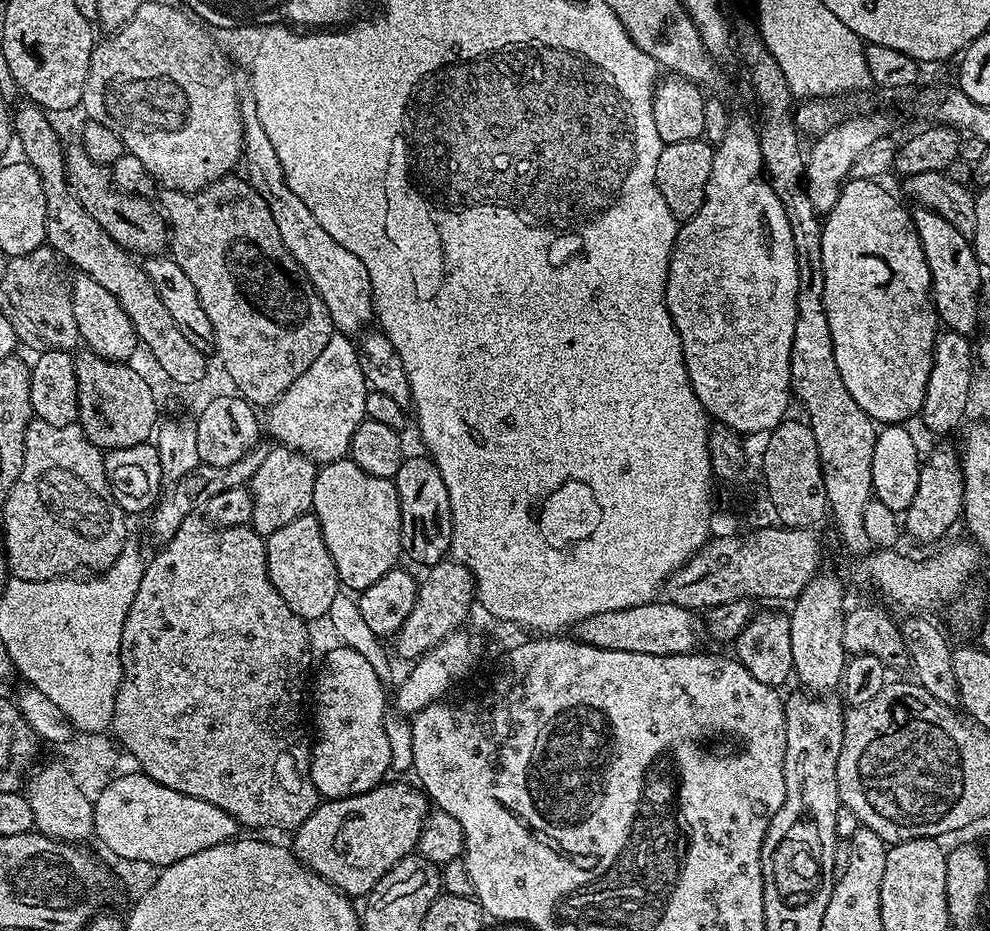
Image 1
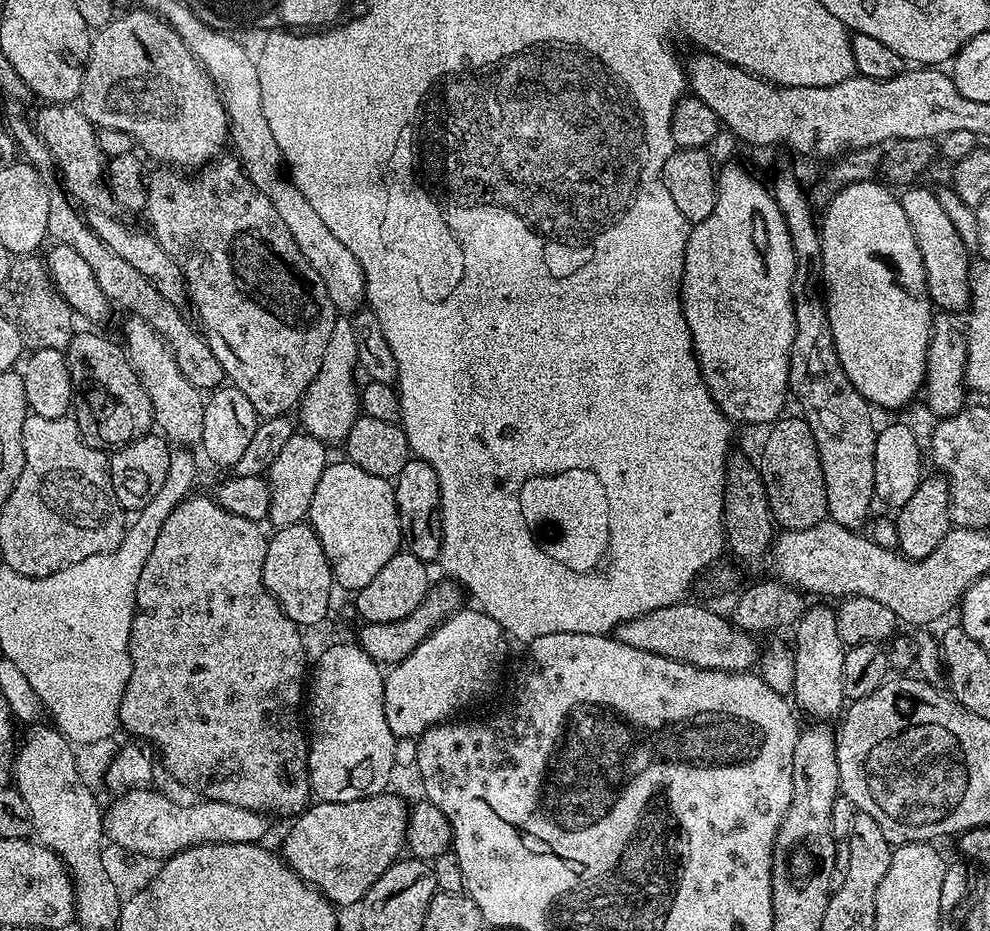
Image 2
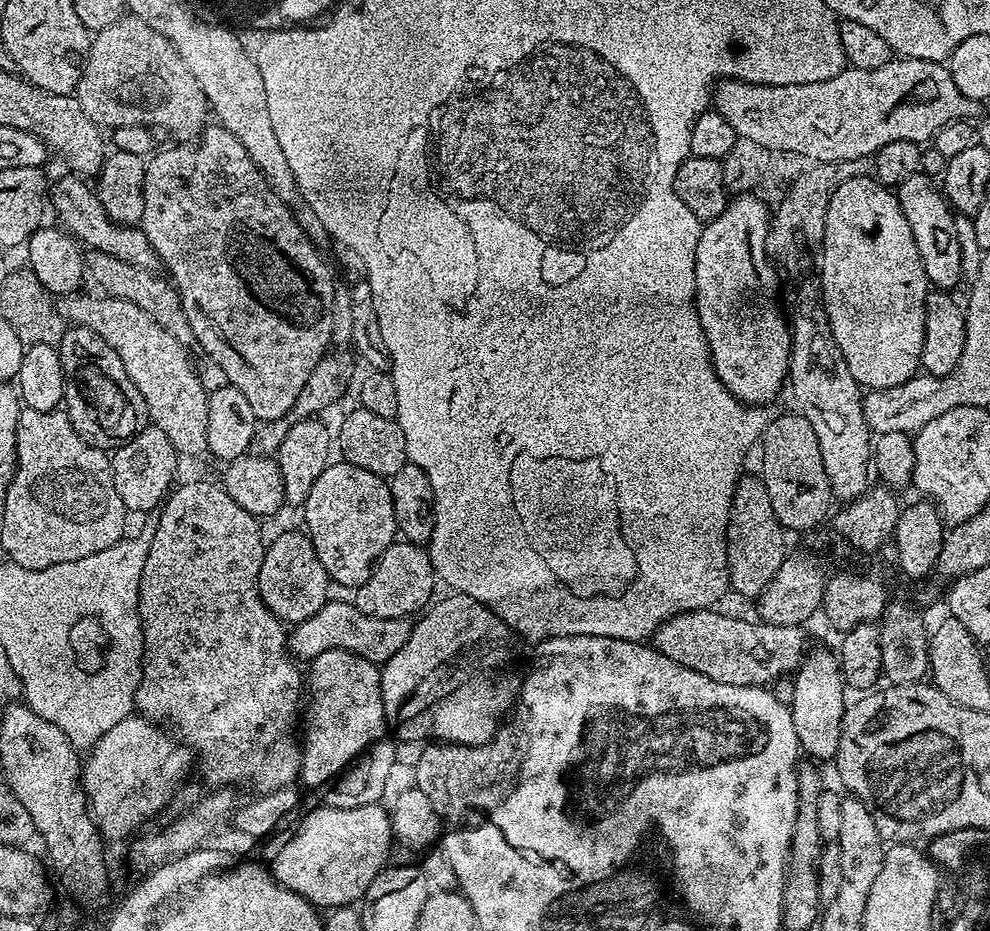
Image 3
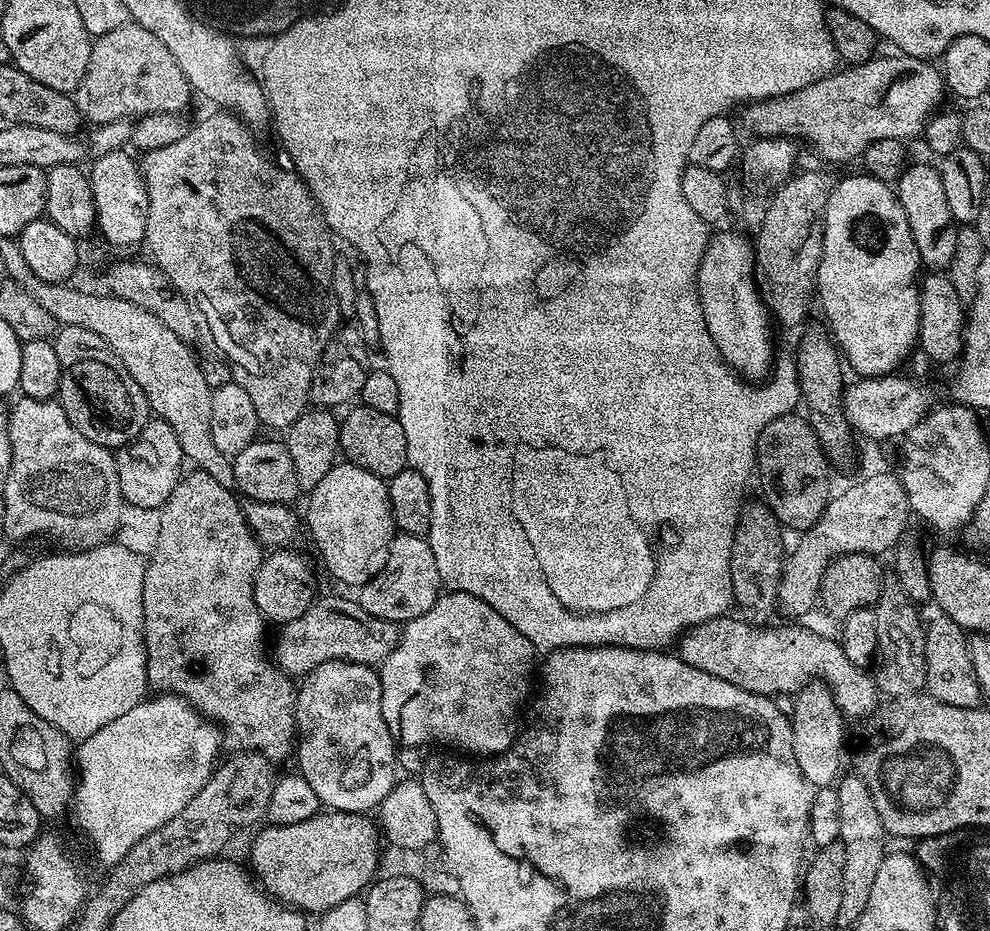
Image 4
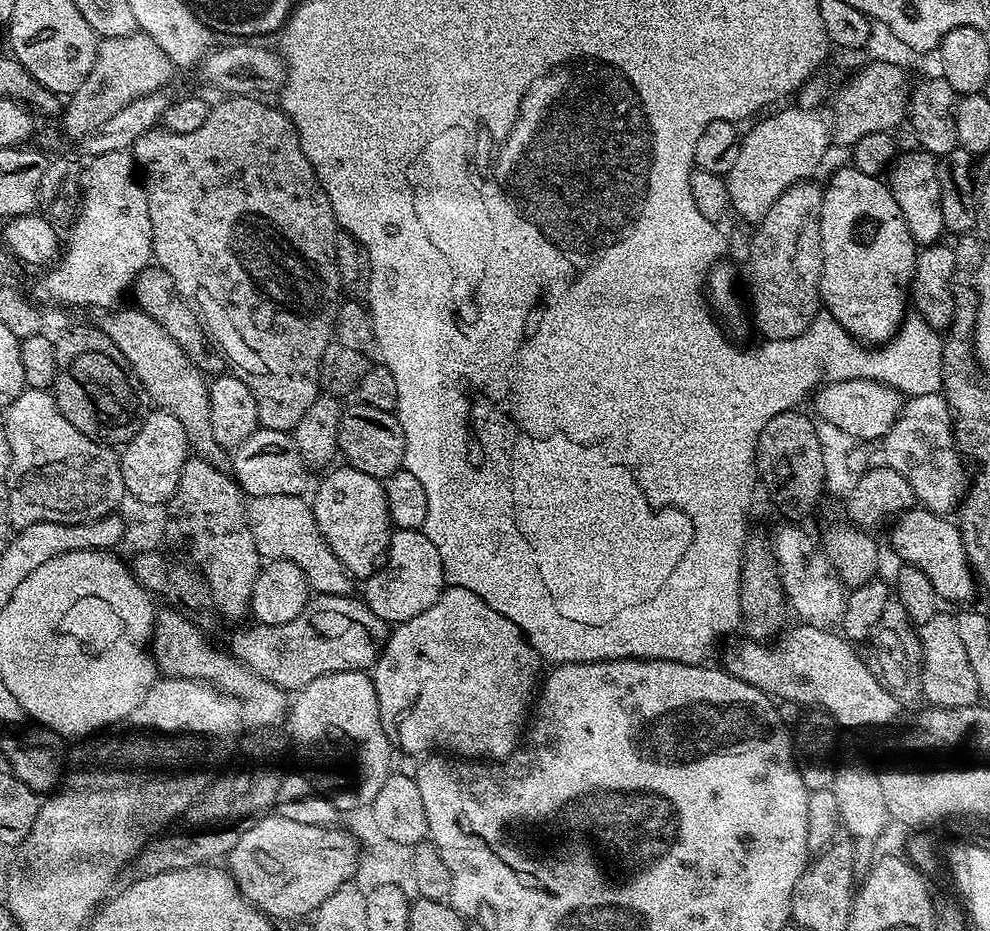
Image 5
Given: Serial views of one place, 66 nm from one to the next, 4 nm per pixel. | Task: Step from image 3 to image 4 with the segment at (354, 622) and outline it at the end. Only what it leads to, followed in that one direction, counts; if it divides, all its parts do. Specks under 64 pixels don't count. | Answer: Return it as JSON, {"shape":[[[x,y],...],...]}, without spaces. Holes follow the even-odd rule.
{"shape":[[[328,596],[313,600],[302,615],[279,629],[276,636],[274,663],[287,676],[303,678],[327,660],[345,660],[355,664],[379,666],[392,653],[400,641],[402,628],[397,621],[374,618],[366,614],[355,599]]]}

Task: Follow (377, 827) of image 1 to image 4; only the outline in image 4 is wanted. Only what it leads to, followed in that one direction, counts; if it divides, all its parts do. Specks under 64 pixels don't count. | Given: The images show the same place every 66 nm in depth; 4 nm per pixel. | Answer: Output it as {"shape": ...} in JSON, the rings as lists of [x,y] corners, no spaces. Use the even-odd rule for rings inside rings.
{"shape":[[[321,810],[294,826],[261,827],[252,840],[251,871],[265,893],[281,904],[305,914],[329,912],[338,902],[360,896],[377,875],[382,840],[377,825],[368,819],[358,812]]]}

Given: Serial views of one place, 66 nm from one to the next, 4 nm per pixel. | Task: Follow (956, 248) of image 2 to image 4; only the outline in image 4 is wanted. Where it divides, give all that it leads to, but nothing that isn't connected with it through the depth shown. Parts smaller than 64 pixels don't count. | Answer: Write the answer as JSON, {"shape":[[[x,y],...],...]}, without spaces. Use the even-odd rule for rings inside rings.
{"shape":[[[909,163],[894,185],[894,191],[906,218],[910,222],[910,234],[914,234],[914,246],[918,246],[921,261],[929,269],[944,270],[956,259],[958,225],[946,203],[946,190],[942,186],[939,167]]]}

